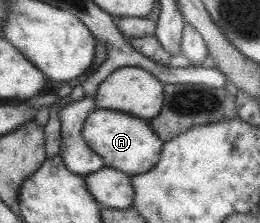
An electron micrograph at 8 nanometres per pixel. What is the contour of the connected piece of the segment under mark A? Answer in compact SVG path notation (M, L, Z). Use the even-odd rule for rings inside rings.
M96 108L83 123L81 136L86 145L100 155L104 167L134 176L150 171L158 162L163 142L152 131L146 119L130 116L116 110Z

